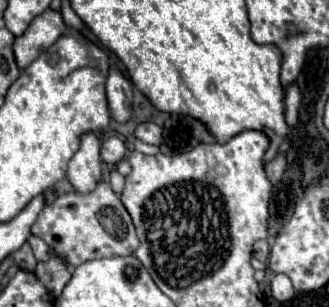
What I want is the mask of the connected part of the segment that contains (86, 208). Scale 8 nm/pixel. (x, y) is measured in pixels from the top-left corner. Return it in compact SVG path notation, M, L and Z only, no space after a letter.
M99 182L97 188L87 196L75 192L57 196L41 210L41 218L37 218L31 232L43 238L71 266L79 266L97 258L129 256L139 246L129 212L107 182Z

